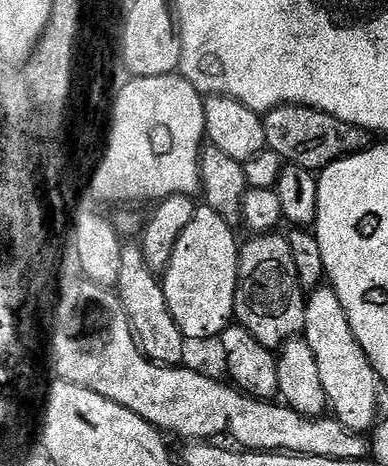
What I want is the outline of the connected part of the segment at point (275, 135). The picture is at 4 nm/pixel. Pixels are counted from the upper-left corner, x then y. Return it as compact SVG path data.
M282 104L262 116L266 147L271 148L283 162L304 166L308 171L318 174L332 162L342 160L371 147L372 136L360 126L340 122L332 114L324 114L303 104Z

